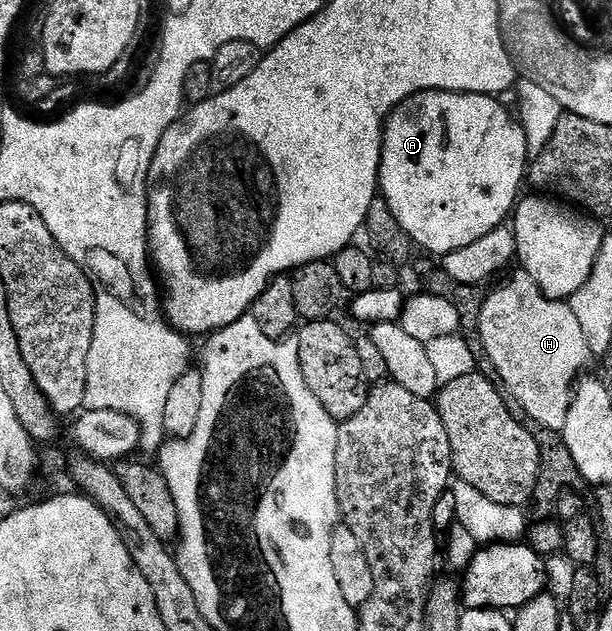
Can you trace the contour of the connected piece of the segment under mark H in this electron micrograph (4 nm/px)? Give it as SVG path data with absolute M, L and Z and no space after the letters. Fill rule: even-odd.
M515 272L508 282L483 299L478 316L478 340L487 354L487 361L497 370L499 381L508 386L509 392L520 402L523 415L558 434L567 422L577 380L589 369L587 367L593 362L594 355L570 304L563 300L548 299L527 272Z

